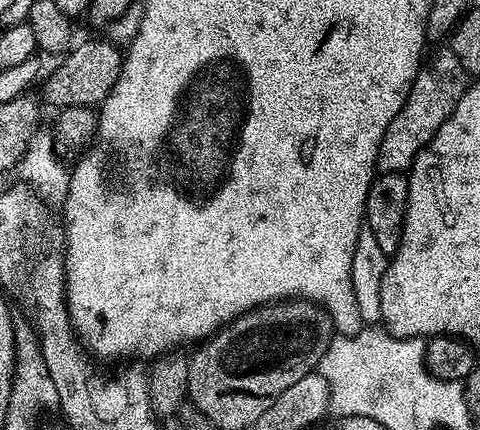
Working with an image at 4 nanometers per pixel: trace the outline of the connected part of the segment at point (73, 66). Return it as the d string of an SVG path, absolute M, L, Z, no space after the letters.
M97 38L94 42L78 41L60 59L61 62L45 78L45 87L42 88L40 97L45 97L44 105L57 106L64 108L66 106L88 106L90 108L100 107L106 96L115 88L119 80L121 63L123 61L122 51L117 51L117 46L113 42L104 42Z

